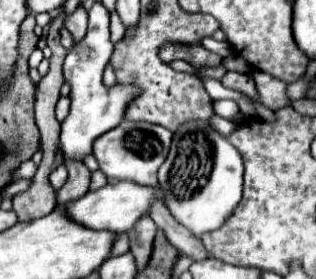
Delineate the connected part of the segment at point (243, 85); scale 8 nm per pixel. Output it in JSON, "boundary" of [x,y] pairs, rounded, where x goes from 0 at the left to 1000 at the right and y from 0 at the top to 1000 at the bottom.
{"boundary":[[[715,258],[709,280],[703,280],[703,301],[715,315],[734,315],[734,323],[753,323],[753,330],[772,330],[778,344],[791,344],[804,366],[823,366],[816,358],[816,330],[810,330],[810,308],[804,308],[804,287],[791,265],[759,265],[759,258]]]}

